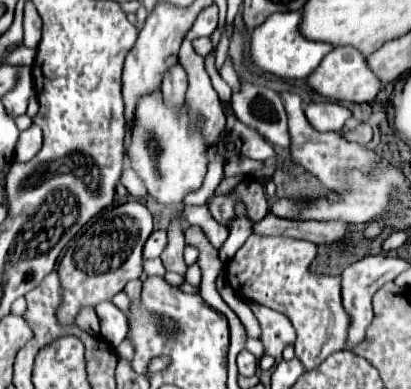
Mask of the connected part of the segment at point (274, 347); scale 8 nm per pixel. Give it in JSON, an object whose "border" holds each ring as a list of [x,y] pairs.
{"border":[[[248,302],[248,306],[260,320],[260,326],[262,326],[260,340],[264,344],[265,355],[273,355],[276,361],[276,358],[282,357],[283,350],[288,344],[294,344],[294,340],[296,340],[294,326],[290,324],[290,320],[284,314],[280,314],[276,310],[268,310],[268,308],[252,304],[252,302]]]}

